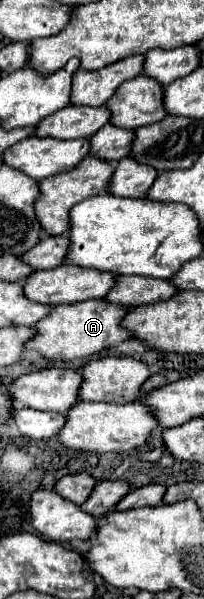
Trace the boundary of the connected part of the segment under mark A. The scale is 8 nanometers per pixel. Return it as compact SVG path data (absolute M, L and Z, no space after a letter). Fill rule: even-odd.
M92 299L92 301L80 301L72 305L56 305L50 309L48 317L36 323L36 335L28 339L26 349L38 351L46 359L62 359L62 361L72 361L80 357L90 357L108 345L120 343L124 339L130 339L130 335L120 329L120 321L124 317L126 307L112 305L102 299Z

